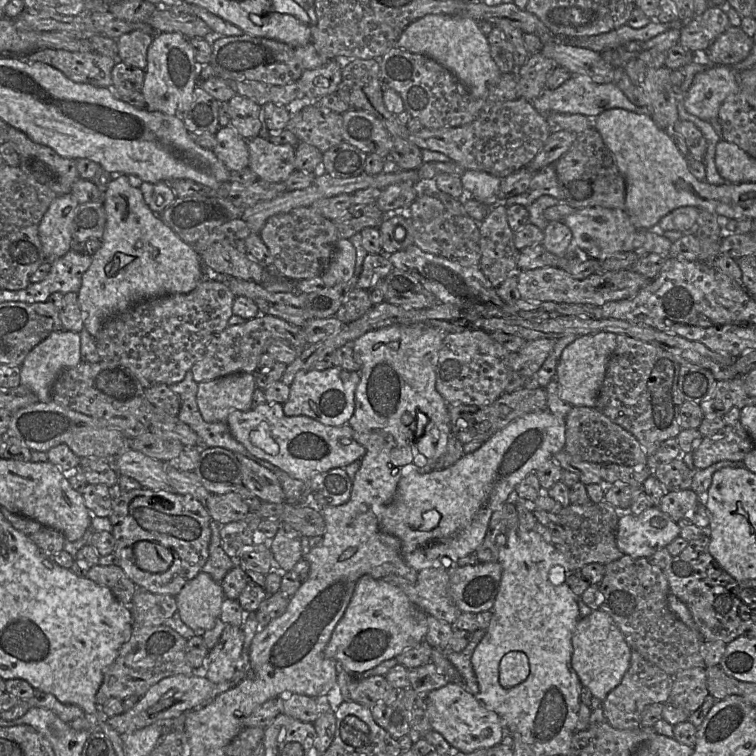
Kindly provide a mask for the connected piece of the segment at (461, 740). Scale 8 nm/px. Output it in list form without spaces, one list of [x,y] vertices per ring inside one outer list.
[[[449,682],[441,688],[430,691],[425,696],[425,701],[432,729],[440,733],[453,748],[471,753],[501,744],[504,729],[500,717],[471,694],[466,685]]]

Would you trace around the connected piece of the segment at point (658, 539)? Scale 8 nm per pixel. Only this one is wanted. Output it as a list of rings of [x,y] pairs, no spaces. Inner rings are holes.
[[[653,506],[639,515],[631,513],[630,508],[621,509],[622,516],[618,521],[617,547],[624,555],[632,558],[650,558],[655,552],[666,547],[680,536],[680,527],[659,507]]]

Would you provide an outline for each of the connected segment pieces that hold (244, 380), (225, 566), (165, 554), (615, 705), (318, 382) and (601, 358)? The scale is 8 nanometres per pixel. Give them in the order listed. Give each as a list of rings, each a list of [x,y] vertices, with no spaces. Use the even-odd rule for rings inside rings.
[[[237,373],[198,383],[197,404],[206,422],[226,422],[234,411],[253,407],[254,373]]]
[[[215,520],[210,522],[209,556],[202,568],[202,572],[209,574],[214,581],[219,583],[236,564],[236,559],[229,557],[221,546],[220,528],[222,525],[222,523]]]
[[[140,541],[134,546],[136,565],[150,573],[163,573],[173,562],[172,551],[159,543]]]
[[[631,650],[630,665],[621,682],[609,692],[603,702],[606,721],[615,729],[632,730],[641,725],[644,710],[654,703],[670,701],[674,676],[647,661],[639,652]]]
[[[340,367],[325,370],[307,369],[296,374],[291,383],[288,400],[283,404],[288,417],[304,415],[329,426],[348,424],[355,409],[355,389],[359,383],[359,372],[349,372]]]
[[[612,332],[585,334],[577,337],[563,350],[555,375],[562,401],[572,406],[596,407],[608,360],[616,349],[616,337],[617,334]]]

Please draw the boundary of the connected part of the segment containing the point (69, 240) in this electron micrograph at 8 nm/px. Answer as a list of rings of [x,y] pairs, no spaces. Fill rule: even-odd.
[[[72,193],[58,195],[39,224],[39,238],[50,264],[64,256],[73,244],[73,222],[79,205]]]

